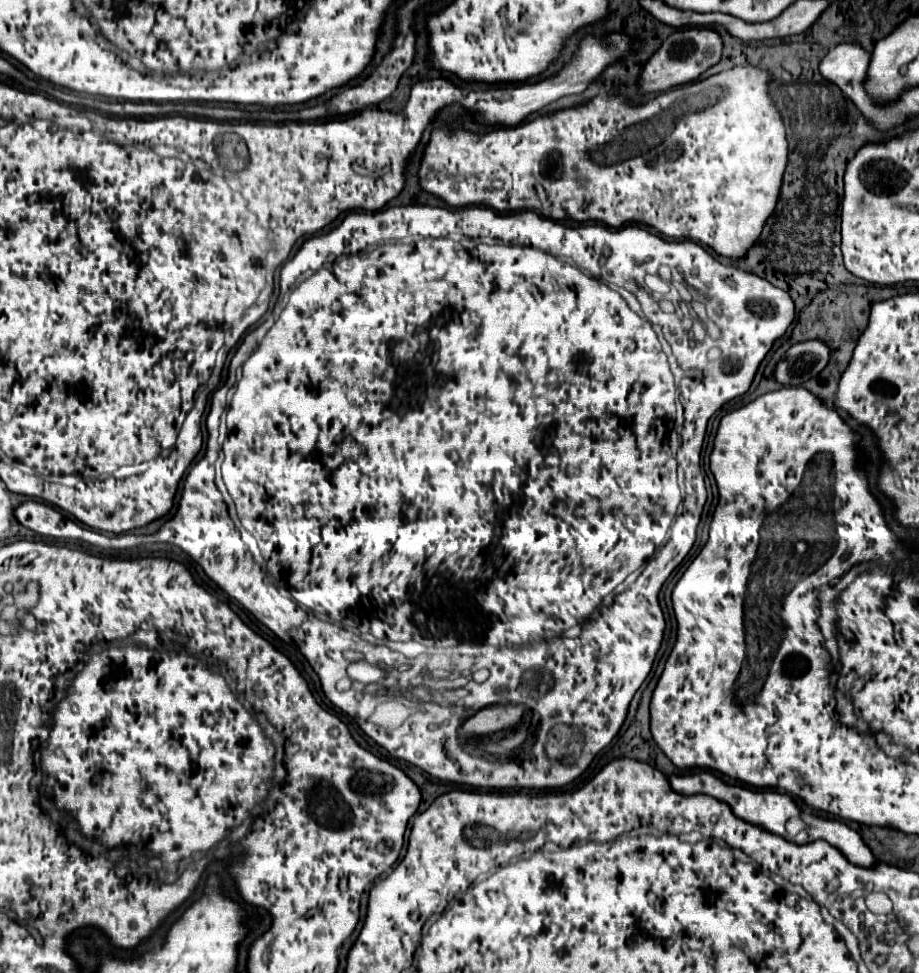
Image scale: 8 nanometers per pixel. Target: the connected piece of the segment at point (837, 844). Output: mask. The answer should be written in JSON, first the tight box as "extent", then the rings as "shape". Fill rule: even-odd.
{"extent":[794,818,878,868],"shape":[[[814,818],[810,822],[810,828],[804,828],[794,836],[794,844],[806,844],[812,840],[826,840],[834,848],[838,848],[848,862],[862,866],[862,868],[874,868],[878,864],[872,850],[862,842],[860,834],[852,828],[848,828],[840,820],[830,818]]]}

